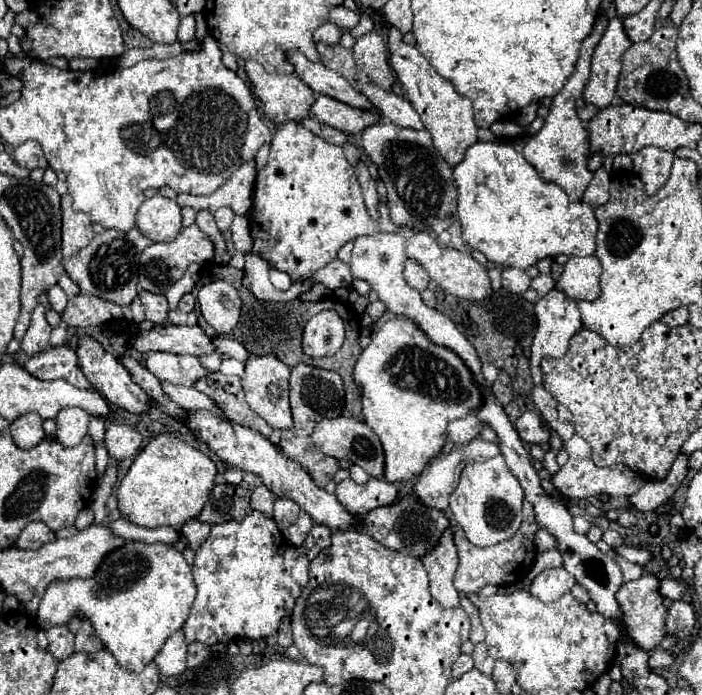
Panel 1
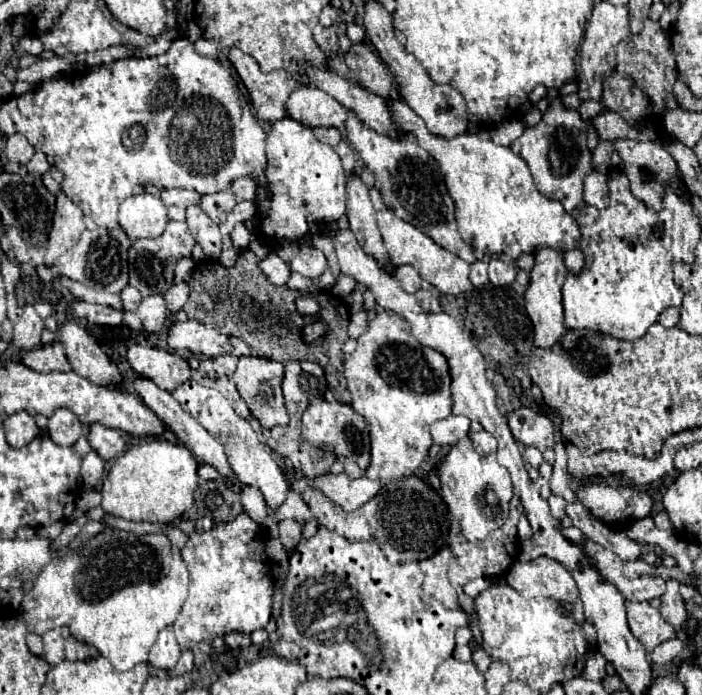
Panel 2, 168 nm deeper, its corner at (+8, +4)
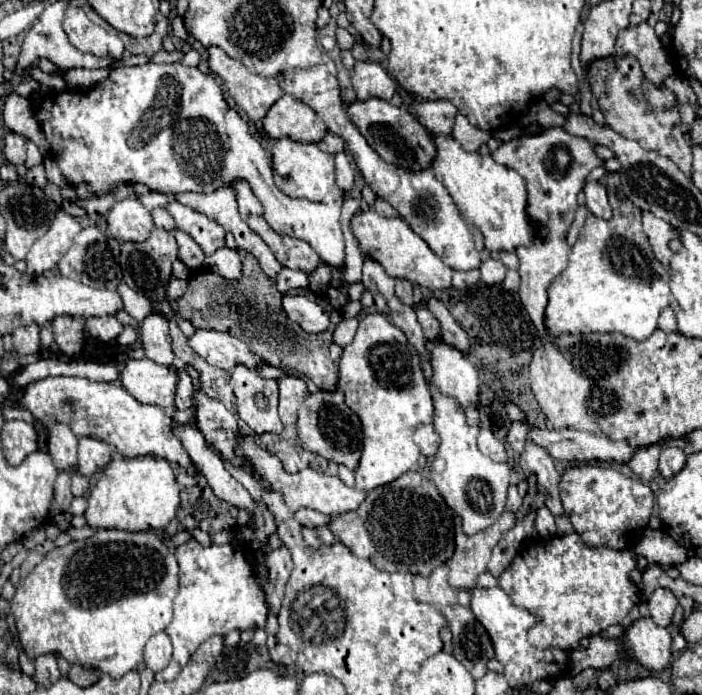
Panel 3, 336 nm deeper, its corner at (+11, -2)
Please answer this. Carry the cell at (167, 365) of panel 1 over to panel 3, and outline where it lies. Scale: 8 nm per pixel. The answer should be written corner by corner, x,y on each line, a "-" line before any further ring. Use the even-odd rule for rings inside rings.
148,358
128,360
120,374
122,386
142,404
160,406
166,410
174,408
174,394
178,378
162,364

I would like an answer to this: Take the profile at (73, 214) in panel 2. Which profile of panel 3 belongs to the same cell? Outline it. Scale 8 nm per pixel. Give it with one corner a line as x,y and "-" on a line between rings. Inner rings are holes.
58,210
50,230
32,244
26,256
26,272
44,274
46,270
56,268
58,260
72,246
72,238
76,236
76,232
80,232
80,228
82,226
74,216

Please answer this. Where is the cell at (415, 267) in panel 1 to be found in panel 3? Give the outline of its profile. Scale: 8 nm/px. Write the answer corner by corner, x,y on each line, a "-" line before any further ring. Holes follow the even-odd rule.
404,278
396,280
396,296
398,296
398,300
402,304
412,306
412,284
408,280
404,280

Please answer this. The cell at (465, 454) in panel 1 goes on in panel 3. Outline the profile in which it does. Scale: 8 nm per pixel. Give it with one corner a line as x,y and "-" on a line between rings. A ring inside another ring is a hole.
480,430
480,452
490,456
494,462
508,462
508,452
504,442
500,442
490,430

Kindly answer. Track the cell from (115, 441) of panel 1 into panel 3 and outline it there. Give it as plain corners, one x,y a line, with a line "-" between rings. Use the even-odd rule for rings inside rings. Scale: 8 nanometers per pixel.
80,438
78,444
78,472
82,476
92,476
100,468
104,468
110,462
112,446
106,442
100,442
96,438

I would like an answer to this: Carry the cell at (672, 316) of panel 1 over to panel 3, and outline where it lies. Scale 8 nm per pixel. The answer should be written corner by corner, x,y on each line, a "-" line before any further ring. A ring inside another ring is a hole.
664,308
658,318
658,328
664,332
676,332
676,316
672,308

